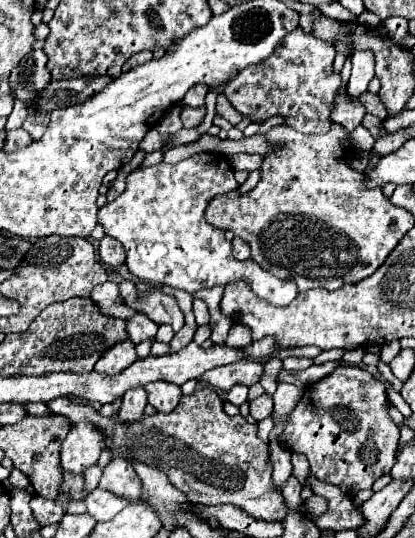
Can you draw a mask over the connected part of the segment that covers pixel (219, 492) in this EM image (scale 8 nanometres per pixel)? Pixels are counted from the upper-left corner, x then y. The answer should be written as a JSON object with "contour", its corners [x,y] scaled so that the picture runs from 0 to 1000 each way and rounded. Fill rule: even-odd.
{"contour":[[[480,723],[436,738],[407,771],[345,771],[345,779],[320,790],[272,786],[267,775],[243,775],[219,753],[171,742],[128,742],[118,760],[171,783],[205,779],[234,786],[248,809],[267,812],[272,846],[330,853],[398,875],[407,898],[441,913],[470,939],[557,935],[639,968],[677,968],[692,961],[687,928],[658,901],[648,827],[619,812],[619,790],[595,786],[590,775],[547,775],[547,768],[537,768],[537,745],[508,723]]]}

